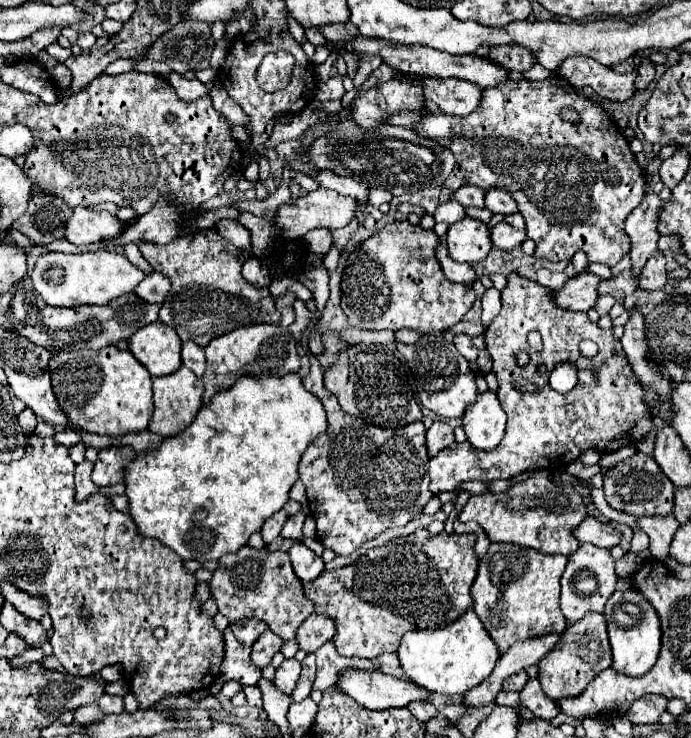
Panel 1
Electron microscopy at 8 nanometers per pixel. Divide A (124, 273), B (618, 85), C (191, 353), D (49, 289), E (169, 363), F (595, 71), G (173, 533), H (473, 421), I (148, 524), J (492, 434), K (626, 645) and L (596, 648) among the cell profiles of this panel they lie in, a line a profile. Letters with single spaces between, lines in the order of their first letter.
A D
B F
C
E
G I
H J
K
L

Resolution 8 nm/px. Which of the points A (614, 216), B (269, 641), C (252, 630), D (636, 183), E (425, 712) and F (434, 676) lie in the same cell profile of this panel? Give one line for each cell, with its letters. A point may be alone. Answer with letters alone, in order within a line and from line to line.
A D
B
C
E
F

